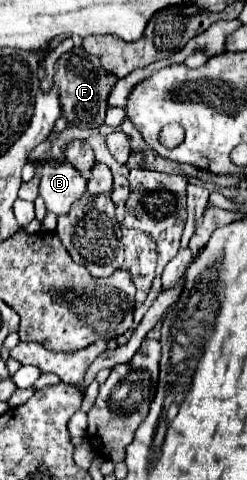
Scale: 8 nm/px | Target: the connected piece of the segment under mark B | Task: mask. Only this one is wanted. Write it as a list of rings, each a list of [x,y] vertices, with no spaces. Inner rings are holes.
[[[41,159],[35,167],[39,173],[39,195],[47,211],[65,215],[71,203],[85,193],[87,179],[71,163],[59,159]]]

